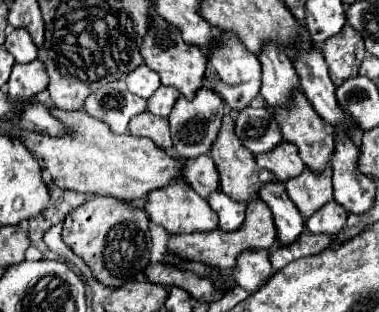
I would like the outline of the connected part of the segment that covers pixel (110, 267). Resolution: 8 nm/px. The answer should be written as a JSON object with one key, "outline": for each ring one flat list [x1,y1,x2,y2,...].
{"outline":[[92,197,66,217,62,237,72,247,72,251,90,265,94,277,100,283,120,287,124,279,132,281,150,263,152,241,148,223,148,215,142,209,132,207,130,201]]}

